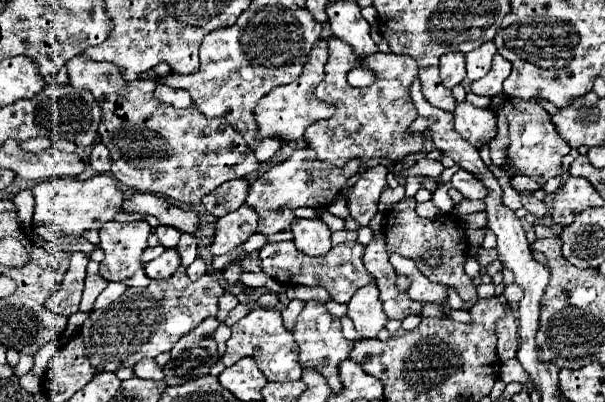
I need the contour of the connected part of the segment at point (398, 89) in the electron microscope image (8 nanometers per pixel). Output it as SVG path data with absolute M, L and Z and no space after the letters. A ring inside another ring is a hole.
M336 36L328 40L328 64L326 76L316 86L314 96L320 102L332 104L336 110L328 120L314 122L304 132L304 140L308 148L316 150L318 160L328 162L332 166L342 168L348 160L370 160L370 158L388 158L392 162L400 162L410 154L418 154L424 150L424 136L410 134L410 124L418 118L414 102L410 98L410 84L418 78L416 60L404 54L368 54L358 56L352 46ZM364 66L374 72L374 82L366 88L352 88L346 82L346 76L352 68Z

